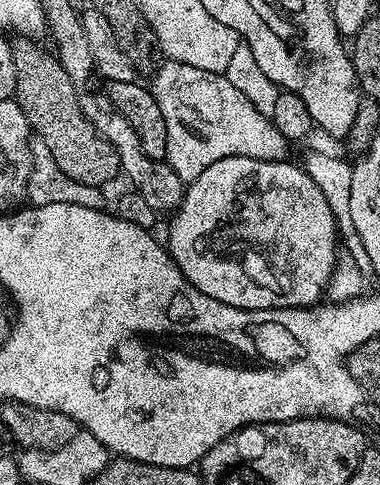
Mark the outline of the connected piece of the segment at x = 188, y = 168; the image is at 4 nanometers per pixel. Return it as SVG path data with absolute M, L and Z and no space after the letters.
M194 65L185 68L187 76L183 79L183 87L176 91L155 91L157 105L161 105L161 117L165 117L165 133L167 134L167 158L170 165L181 177L184 185L192 183L213 161L221 161L225 157L253 157L261 161L283 161L288 158L289 140L276 129L274 123L266 115L262 115L253 102L241 93L240 89L230 84L227 76L217 71L197 69Z

